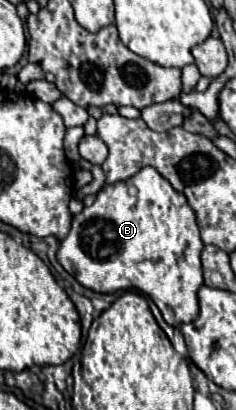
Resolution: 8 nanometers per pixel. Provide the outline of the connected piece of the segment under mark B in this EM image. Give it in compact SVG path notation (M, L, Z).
M144 167L134 177L106 185L90 207L84 207L72 219L70 233L62 239L58 249L58 263L84 287L98 293L114 291L140 291L148 295L160 309L164 321L172 327L192 323L198 317L198 289L202 279L202 239L196 225L196 215L180 191L174 191L166 179L154 167Z

